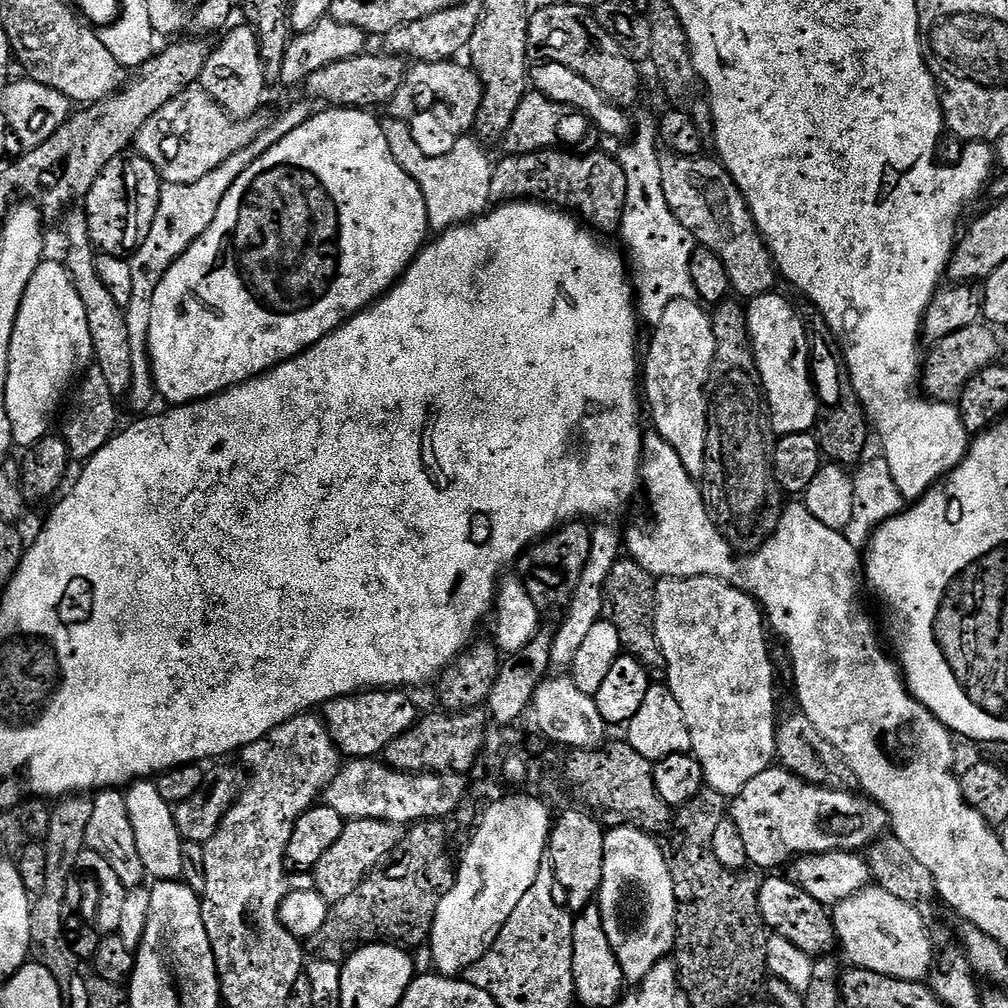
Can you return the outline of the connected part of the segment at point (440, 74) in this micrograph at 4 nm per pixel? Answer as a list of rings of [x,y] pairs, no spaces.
[[[460,62],[413,63],[407,69],[402,86],[398,86],[398,94],[394,94],[390,102],[391,115],[408,123],[422,154],[427,156],[444,156],[476,127],[484,91],[471,67],[464,65],[463,68],[456,63]]]

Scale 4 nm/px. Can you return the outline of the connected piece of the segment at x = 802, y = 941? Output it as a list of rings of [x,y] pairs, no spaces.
[[[772,874],[760,886],[761,917],[768,930],[798,946],[807,956],[819,958],[823,952],[837,947],[836,928],[832,925],[829,909],[818,903],[806,890],[802,890],[790,878]]]

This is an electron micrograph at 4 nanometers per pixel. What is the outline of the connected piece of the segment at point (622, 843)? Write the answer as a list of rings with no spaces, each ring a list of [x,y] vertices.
[[[618,826],[604,837],[602,886],[598,907],[602,926],[618,958],[625,981],[638,986],[663,960],[673,955],[676,940],[676,891],[668,869],[668,856],[651,835],[629,826]]]

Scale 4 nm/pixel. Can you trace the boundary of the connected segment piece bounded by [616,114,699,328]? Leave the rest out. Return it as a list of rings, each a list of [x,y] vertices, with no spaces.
[[[644,114],[639,120],[637,118],[633,134],[626,143],[616,154],[627,184],[620,238],[623,238],[627,250],[625,253],[632,273],[637,315],[648,327],[654,328],[662,322],[670,303],[699,299],[690,270],[690,261],[695,257],[698,245],[692,232],[678,222],[666,202],[662,188],[659,123],[655,115]]]

